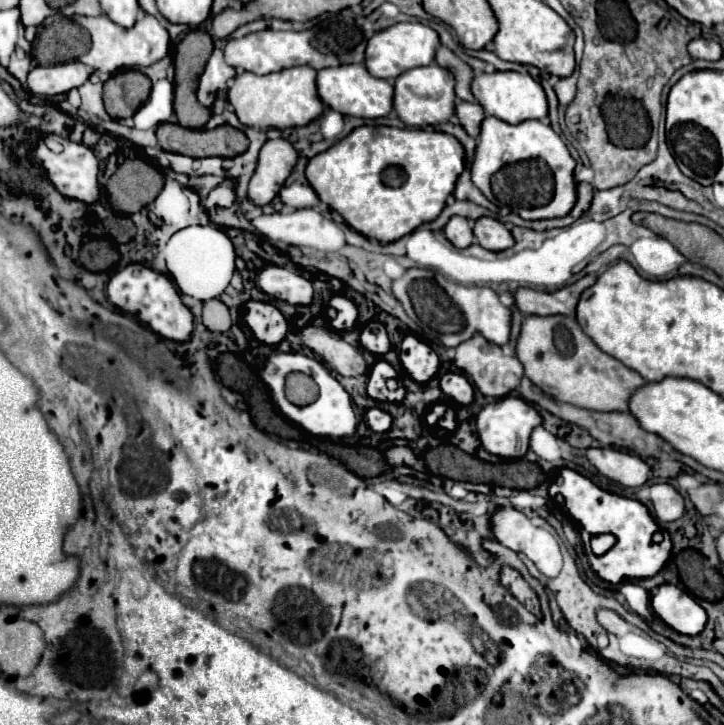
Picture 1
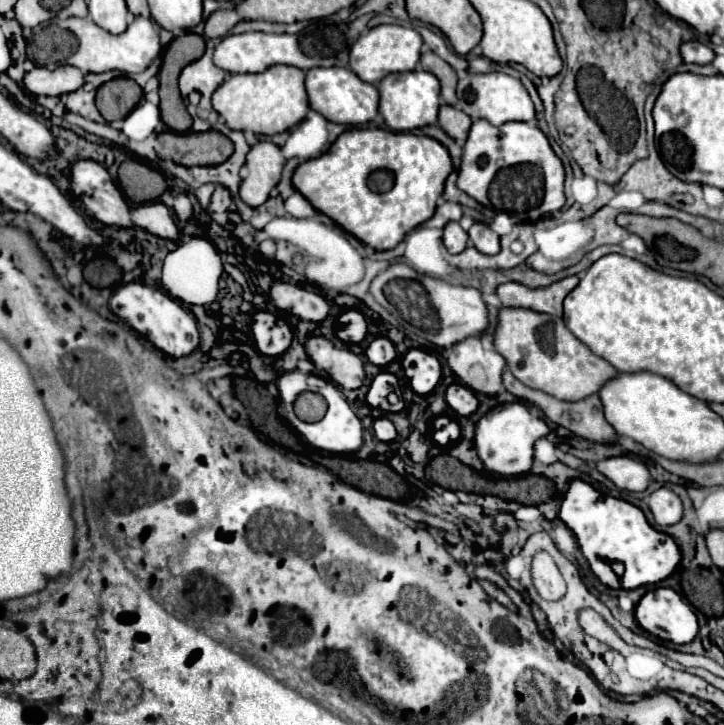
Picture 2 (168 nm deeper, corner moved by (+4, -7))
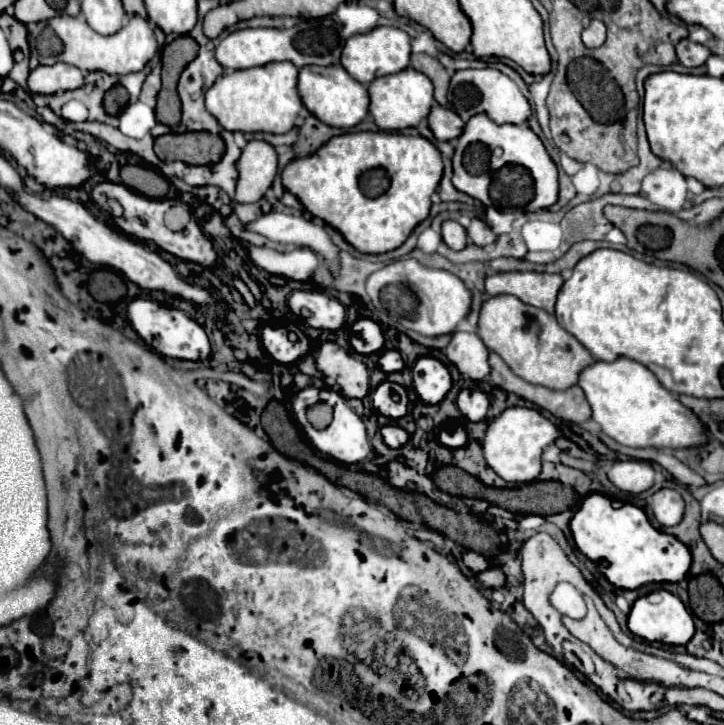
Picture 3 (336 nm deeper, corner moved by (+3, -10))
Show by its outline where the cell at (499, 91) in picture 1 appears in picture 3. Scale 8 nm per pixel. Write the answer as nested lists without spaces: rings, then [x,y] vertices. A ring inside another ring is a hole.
[[[470,68],[470,70],[458,70],[454,72],[450,80],[448,90],[448,102],[456,110],[456,114],[466,122],[468,118],[476,114],[490,116],[496,124],[522,124],[530,116],[530,104],[526,96],[520,92],[520,88],[500,70],[496,68]]]

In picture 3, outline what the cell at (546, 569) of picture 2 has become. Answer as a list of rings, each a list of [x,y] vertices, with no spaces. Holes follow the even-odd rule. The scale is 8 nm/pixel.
[[[562,582],[560,586],[556,586],[550,602],[556,606],[556,610],[560,614],[570,616],[574,620],[580,620],[586,616],[586,602],[584,602],[582,594],[572,584]]]

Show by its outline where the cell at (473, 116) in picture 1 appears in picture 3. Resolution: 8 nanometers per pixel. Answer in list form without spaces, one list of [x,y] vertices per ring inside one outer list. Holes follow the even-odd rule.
[[[434,104],[428,114],[428,126],[430,126],[432,134],[436,136],[436,140],[448,142],[448,140],[454,140],[460,136],[464,122],[460,120],[460,116],[454,110],[444,108],[440,104]]]

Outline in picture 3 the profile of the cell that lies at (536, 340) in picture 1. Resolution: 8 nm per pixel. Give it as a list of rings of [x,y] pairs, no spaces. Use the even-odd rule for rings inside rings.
[[[512,294],[488,296],[482,302],[476,334],[488,350],[498,352],[504,358],[514,374],[532,384],[552,386],[552,390],[574,386],[580,370],[594,362],[592,354],[556,322],[554,314],[528,306]]]

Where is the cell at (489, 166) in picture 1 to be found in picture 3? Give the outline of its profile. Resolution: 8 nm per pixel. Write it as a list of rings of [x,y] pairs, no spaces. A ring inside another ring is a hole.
[[[486,114],[472,116],[458,138],[452,164],[454,164],[452,184],[460,192],[480,200],[484,206],[494,206],[502,212],[516,208],[530,212],[538,208],[550,208],[558,200],[558,168],[548,156],[540,138],[528,128],[528,124],[494,124]]]

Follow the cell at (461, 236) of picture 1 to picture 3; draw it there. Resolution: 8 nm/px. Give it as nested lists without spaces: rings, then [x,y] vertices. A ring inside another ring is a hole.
[[[444,220],[442,222],[442,240],[452,250],[462,250],[468,242],[468,236],[466,236],[466,230],[456,220]]]

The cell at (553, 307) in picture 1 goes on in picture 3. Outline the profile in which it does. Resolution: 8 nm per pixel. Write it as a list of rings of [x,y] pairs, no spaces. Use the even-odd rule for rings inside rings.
[[[498,272],[486,278],[486,294],[512,294],[522,302],[542,308],[546,312],[554,312],[556,294],[562,286],[560,274],[546,272]]]

